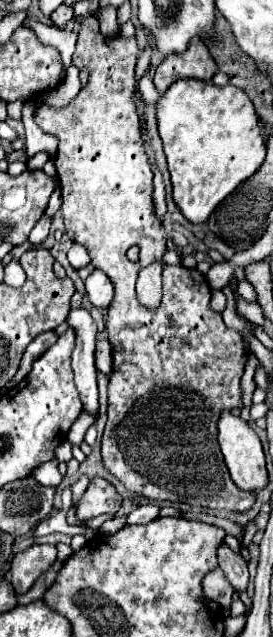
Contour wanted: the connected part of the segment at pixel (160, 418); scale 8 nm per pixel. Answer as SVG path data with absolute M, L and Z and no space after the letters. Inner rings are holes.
M94 16L90 18L84 18L82 20L82 26L80 26L80 32L78 32L78 44L76 44L76 52L74 52L74 58L72 62L78 66L78 68L88 68L90 70L90 78L88 78L88 86L82 88L78 92L78 96L64 108L64 110L54 110L54 108L48 108L48 106L38 106L36 112L34 112L34 120L38 120L38 126L48 132L48 134L54 134L58 136L60 144L58 144L58 154L56 154L56 172L58 172L58 178L60 178L60 188L62 188L62 218L64 218L64 226L66 226L66 234L70 240L82 244L88 254L90 254L90 260L92 264L102 270L114 284L116 288L116 294L114 294L114 300L112 304L108 306L108 314L106 314L106 332L108 332L108 340L114 348L114 370L110 374L110 384L108 384L108 422L106 422L106 430L104 430L104 436L102 436L102 462L104 462L104 468L114 476L118 478L130 492L136 492L140 496L146 496L150 500L168 500L168 502L184 502L184 504L190 504L190 506L202 506L202 508L210 508L210 510L230 510L230 512L246 512L252 508L254 500L256 500L256 494L254 492L244 492L240 488L236 488L236 484L232 482L230 474L228 474L228 468L224 464L224 458L222 458L222 452L220 452L220 446L216 442L216 422L218 422L218 416L222 410L232 410L232 408L242 408L242 398L240 398L240 378L244 374L244 364L246 364L246 358L244 358L244 340L242 336L236 332L236 330L230 330L224 322L222 322L222 314L220 312L214 312L210 308L210 286L208 286L208 280L198 272L198 270L188 270L188 268L180 268L180 266L170 266L170 264L164 264L164 270L162 270L162 288L164 288L164 296L162 296L162 304L156 308L156 310L148 310L144 308L138 300L136 300L136 290L134 290L134 284L136 284L136 278L138 278L138 272L154 262L160 262L164 252L166 252L166 230L160 222L160 218L156 216L156 208L154 208L154 198L152 198L152 170L150 170L150 164L148 164L148 158L146 158L146 152L144 152L144 142L142 142L142 132L140 132L140 122L138 122L138 114L136 114L136 106L132 102L132 90L136 86L134 82L134 66L136 66L136 60L138 60L138 46L136 46L136 38L120 38L120 36L114 36L114 38L106 38L100 34L98 30L98 20ZM130 246L138 246L140 248L140 258L136 262L128 260L126 252Z

